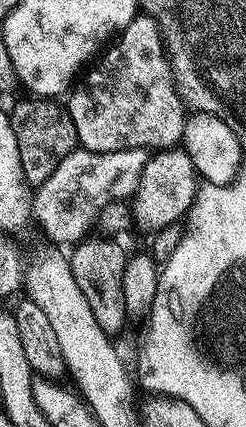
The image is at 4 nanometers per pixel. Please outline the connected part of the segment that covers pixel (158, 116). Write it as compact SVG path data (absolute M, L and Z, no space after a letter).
M133 17L104 53L101 66L86 72L80 78L81 86L79 81L68 94L67 112L75 123L80 148L117 152L129 148L160 151L176 146L185 135L187 106L173 79L156 19Z

